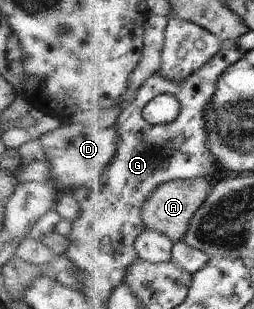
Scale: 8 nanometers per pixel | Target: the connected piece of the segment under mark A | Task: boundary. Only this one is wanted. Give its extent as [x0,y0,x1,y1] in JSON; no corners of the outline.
[144,176,214,243]

